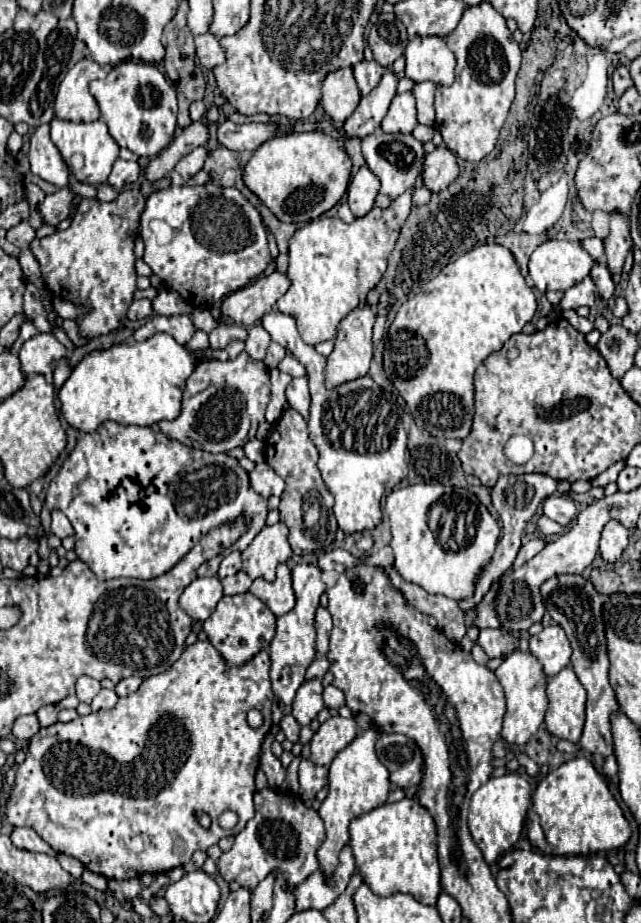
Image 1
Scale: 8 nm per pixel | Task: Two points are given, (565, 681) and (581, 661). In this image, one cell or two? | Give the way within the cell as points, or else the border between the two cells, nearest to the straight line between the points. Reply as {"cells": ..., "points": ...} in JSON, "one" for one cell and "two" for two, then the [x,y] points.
{"cells":"two","points":[[571,665],[580,684],[586,689],[587,694],[585,726],[578,743]]}

